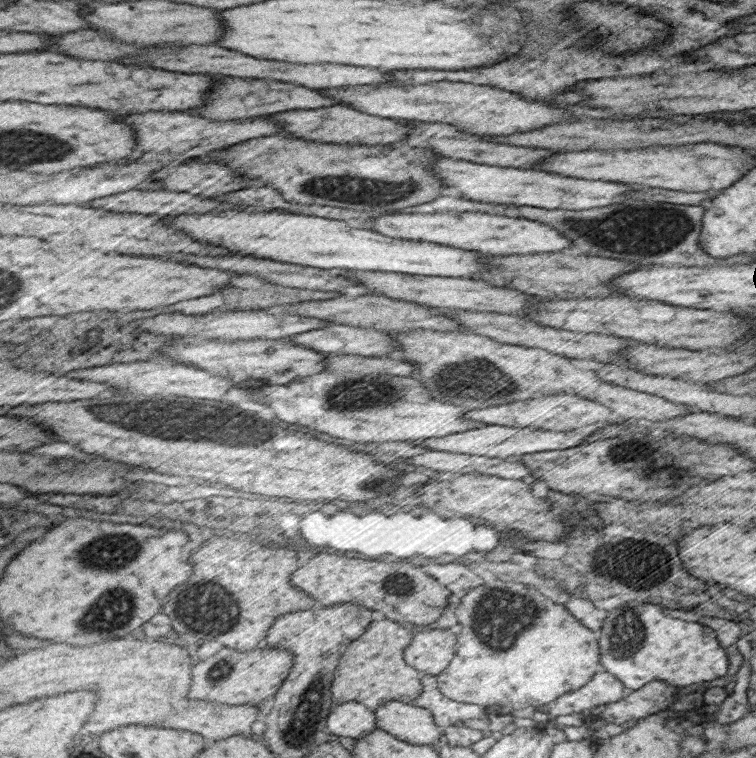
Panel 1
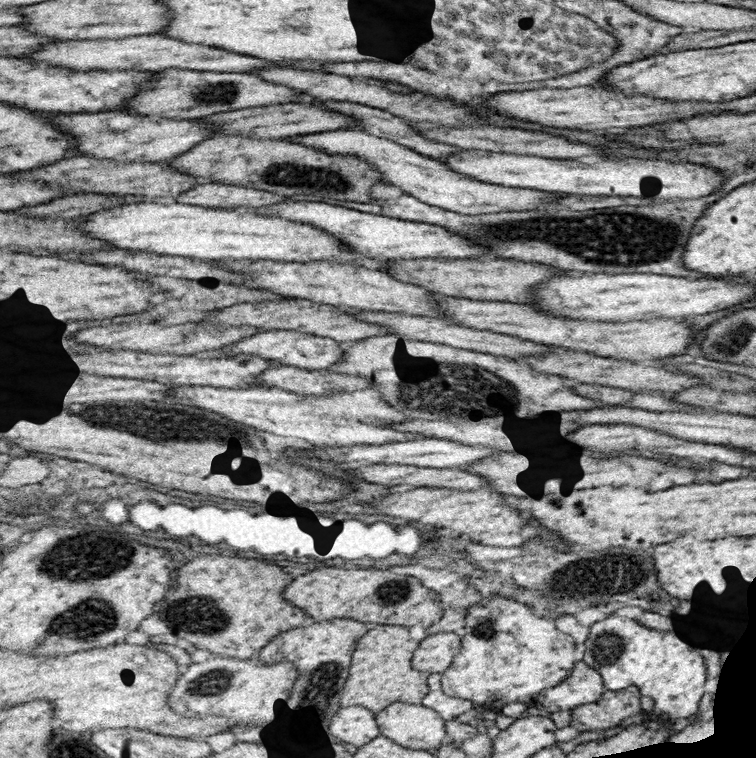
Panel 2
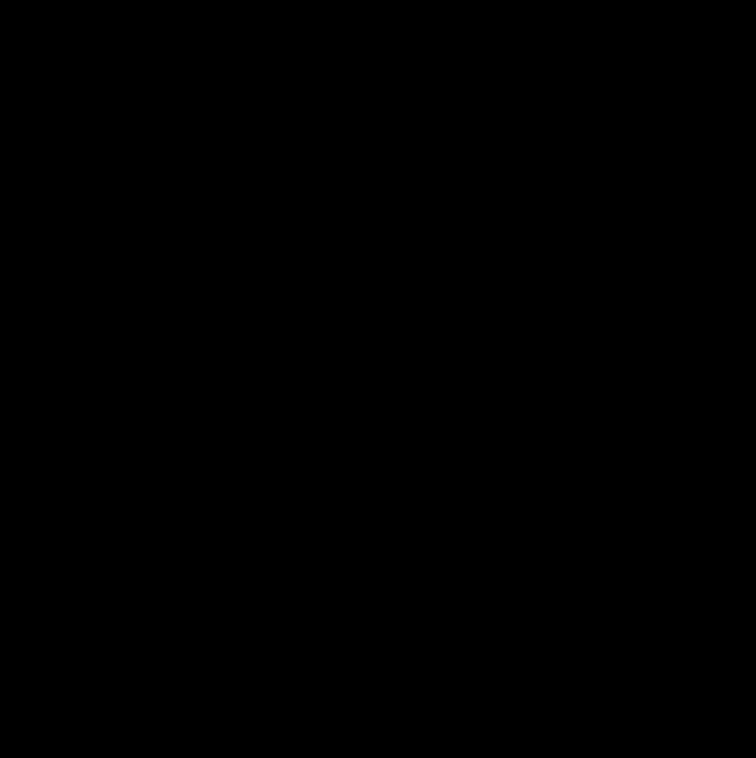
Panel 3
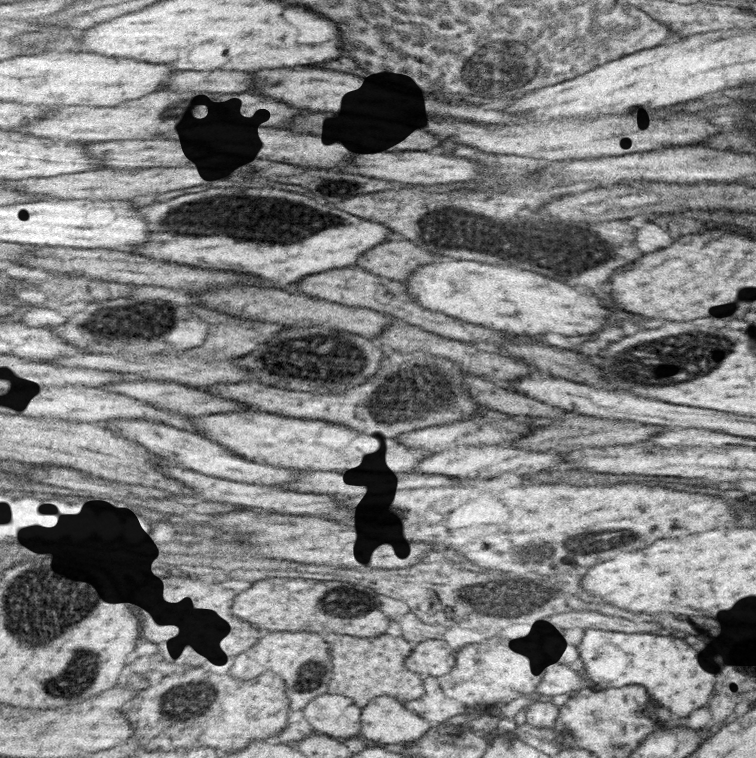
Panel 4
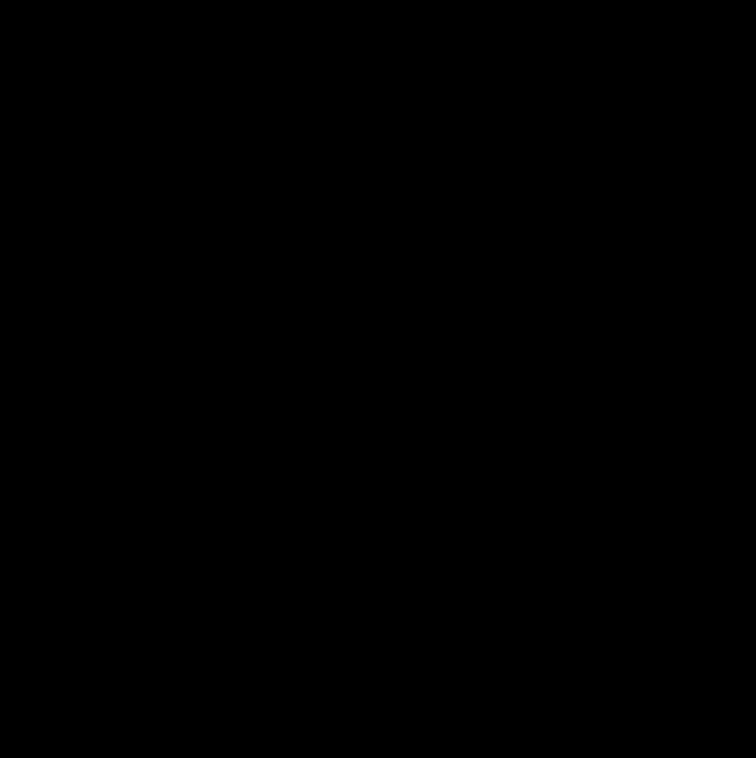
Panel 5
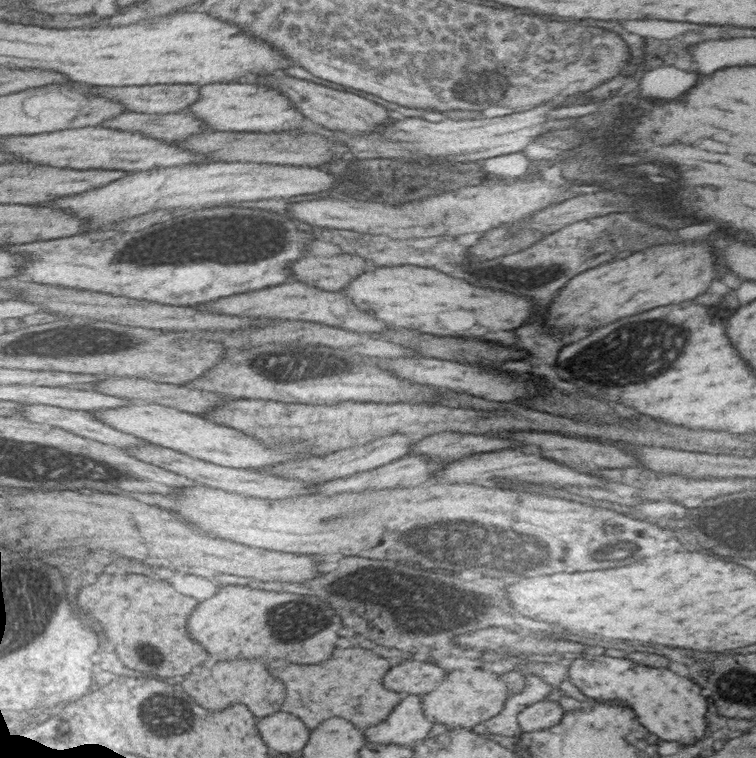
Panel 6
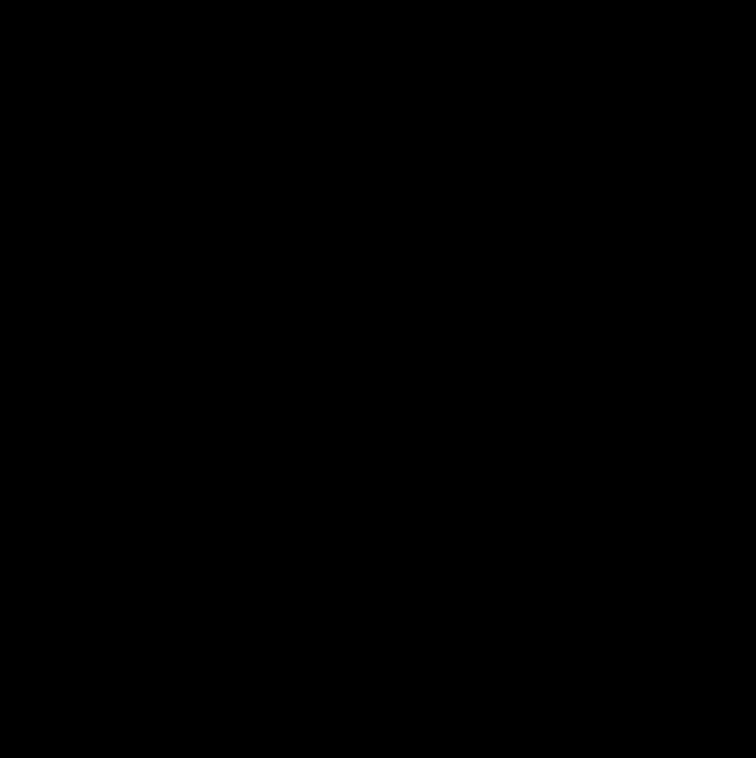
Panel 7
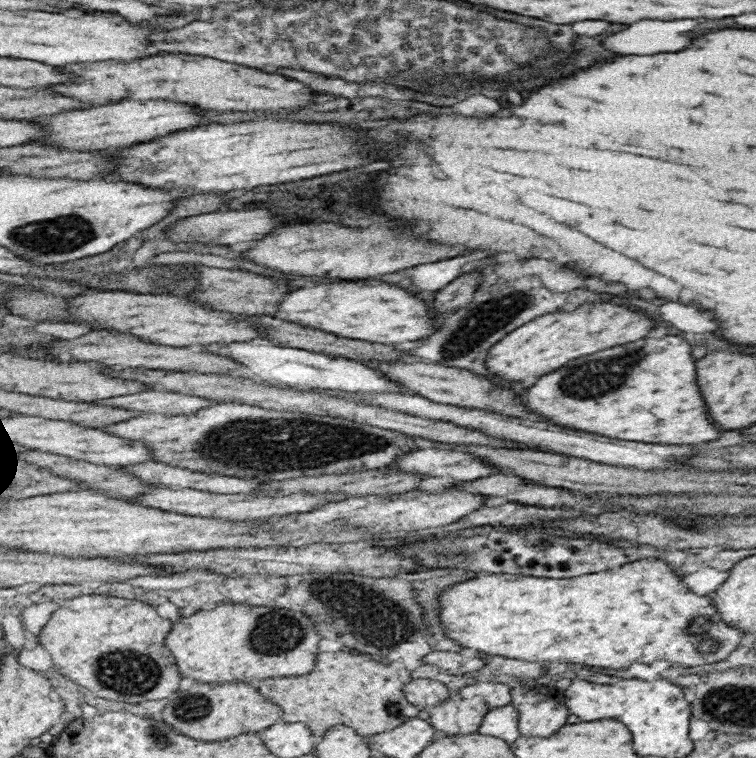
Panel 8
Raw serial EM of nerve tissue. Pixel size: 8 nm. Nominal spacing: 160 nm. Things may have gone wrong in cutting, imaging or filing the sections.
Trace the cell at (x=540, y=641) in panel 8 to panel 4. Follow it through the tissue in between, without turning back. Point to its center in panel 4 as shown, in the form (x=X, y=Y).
(x=734, y=575)

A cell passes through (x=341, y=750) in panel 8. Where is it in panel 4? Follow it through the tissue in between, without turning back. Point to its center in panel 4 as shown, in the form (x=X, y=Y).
(x=385, y=721)

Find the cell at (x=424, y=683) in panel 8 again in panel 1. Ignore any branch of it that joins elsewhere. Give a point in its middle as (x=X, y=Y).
(x=431, y=652)

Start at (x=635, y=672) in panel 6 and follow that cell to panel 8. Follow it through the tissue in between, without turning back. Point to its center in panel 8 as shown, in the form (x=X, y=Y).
(x=656, y=713)

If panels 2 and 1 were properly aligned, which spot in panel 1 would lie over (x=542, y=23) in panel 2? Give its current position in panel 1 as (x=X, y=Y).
(x=552, y=20)

